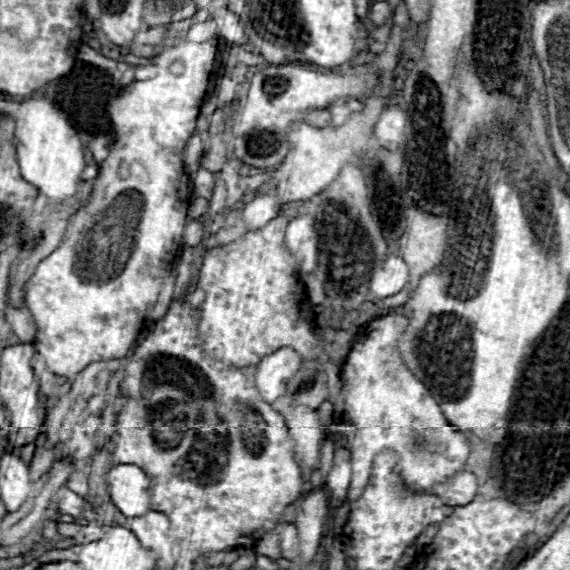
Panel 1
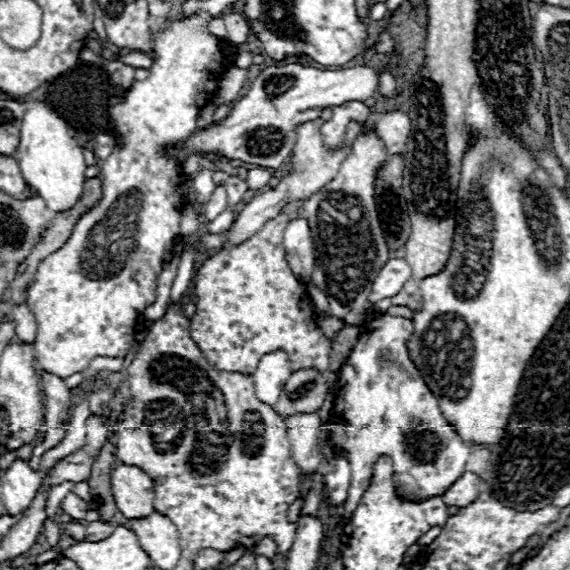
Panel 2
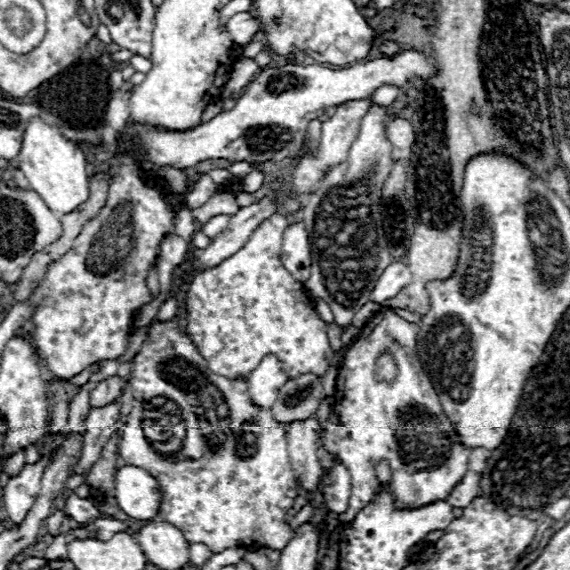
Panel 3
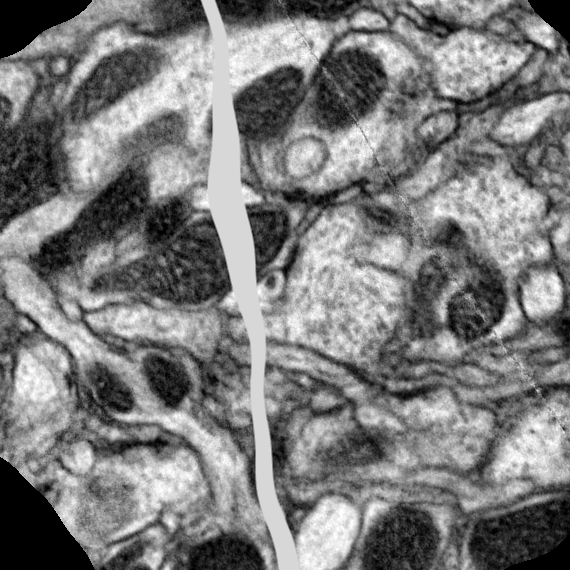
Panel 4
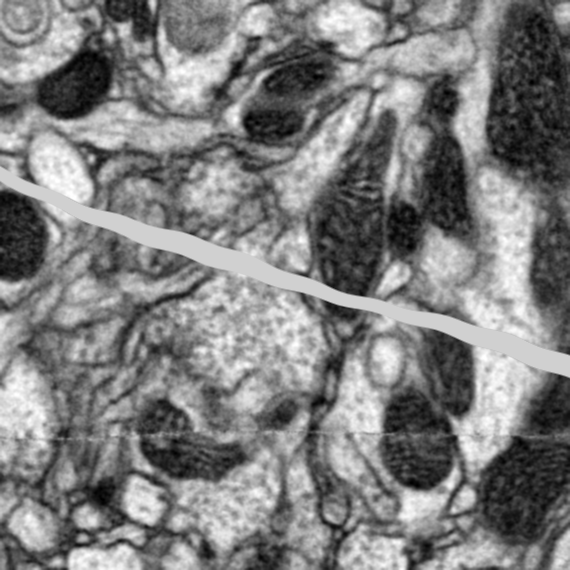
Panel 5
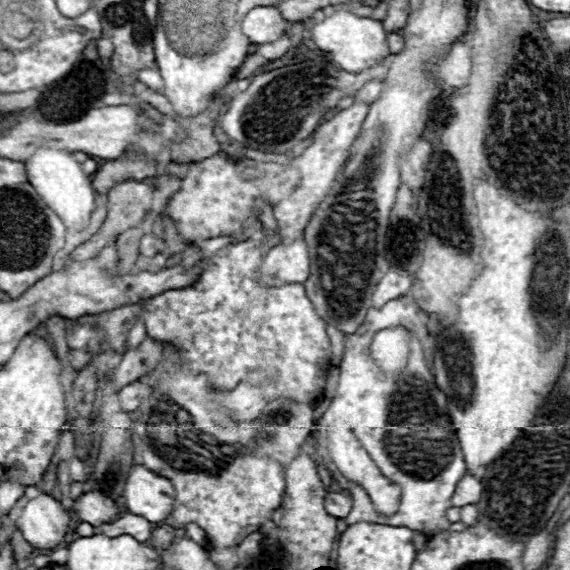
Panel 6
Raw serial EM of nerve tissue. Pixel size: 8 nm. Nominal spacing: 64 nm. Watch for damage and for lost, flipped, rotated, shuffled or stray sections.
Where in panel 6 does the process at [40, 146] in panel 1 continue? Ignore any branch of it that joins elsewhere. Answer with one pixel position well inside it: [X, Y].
[67, 190]

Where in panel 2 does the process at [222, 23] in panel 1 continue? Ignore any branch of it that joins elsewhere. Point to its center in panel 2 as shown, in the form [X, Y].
[239, 29]

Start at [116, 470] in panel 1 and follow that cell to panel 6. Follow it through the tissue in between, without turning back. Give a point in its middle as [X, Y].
[148, 494]

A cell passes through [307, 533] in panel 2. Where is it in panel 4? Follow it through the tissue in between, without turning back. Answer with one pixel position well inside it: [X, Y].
[520, 123]

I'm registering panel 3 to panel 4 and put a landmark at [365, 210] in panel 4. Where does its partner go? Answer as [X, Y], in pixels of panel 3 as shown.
[307, 389]

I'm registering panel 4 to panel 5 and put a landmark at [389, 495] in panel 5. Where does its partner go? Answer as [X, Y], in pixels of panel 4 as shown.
[403, 85]

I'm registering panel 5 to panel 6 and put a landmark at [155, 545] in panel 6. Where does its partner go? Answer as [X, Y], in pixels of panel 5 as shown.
[153, 551]

